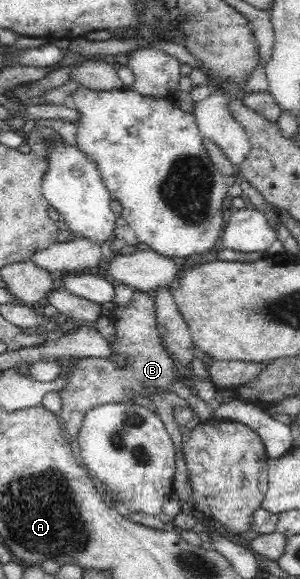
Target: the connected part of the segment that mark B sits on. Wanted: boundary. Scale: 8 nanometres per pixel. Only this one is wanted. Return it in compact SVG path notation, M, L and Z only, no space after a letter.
M134 290L131 302L125 307L115 307L108 319L115 326L115 340L109 342L111 352L119 354L126 365L119 368L108 357L83 358L69 365L67 386L59 391L59 420L68 437L78 435L87 411L92 407L106 403L134 403L137 397L148 397L152 400L153 394L174 392L172 383L185 380L178 372L156 329L156 312L151 294Z

